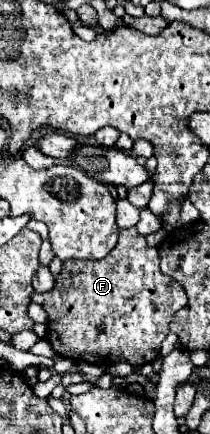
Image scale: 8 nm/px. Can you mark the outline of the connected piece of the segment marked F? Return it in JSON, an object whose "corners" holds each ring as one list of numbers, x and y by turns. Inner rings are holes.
{"corners":[[120,229,116,247,102,259,102,261,68,261,62,263,62,271,56,279,52,291,46,293,32,293,30,299,44,307,48,313,48,331,46,339,52,349,72,361,86,361,86,363,116,363,126,361,134,367,142,367,152,363,160,355,160,345,170,333,168,325,178,309,186,305,186,291,182,285,160,271,160,255,156,247,146,243,146,237,132,229]]}

